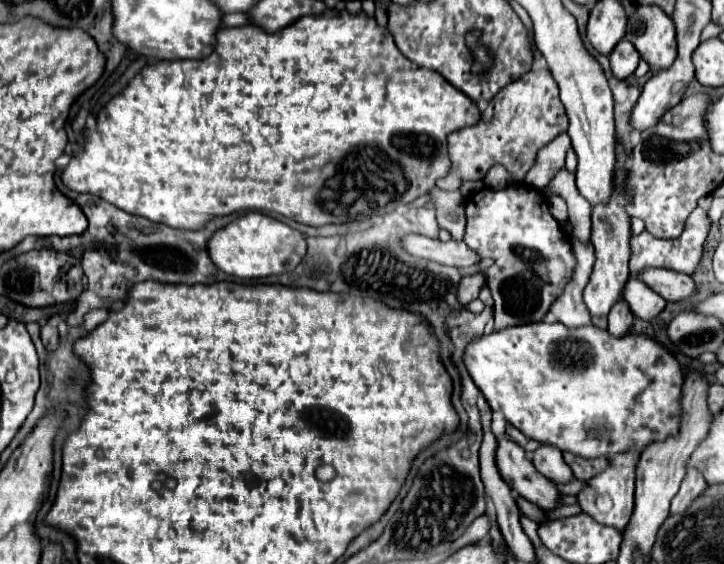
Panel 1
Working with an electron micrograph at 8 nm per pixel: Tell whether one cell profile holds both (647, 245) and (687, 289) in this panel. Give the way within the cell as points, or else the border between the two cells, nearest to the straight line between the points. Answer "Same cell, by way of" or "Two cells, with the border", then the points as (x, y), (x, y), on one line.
Two cells, with the border (637, 277), (646, 268), (667, 268), (668, 270), (692, 275)

